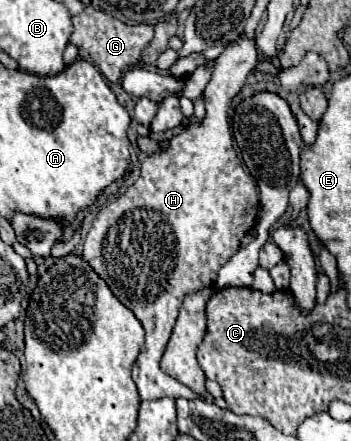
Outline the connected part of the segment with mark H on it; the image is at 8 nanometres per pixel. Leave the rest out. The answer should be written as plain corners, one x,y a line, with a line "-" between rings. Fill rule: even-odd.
236,38
224,48
224,52
214,60
212,78
204,90
206,116
188,124
180,134
176,134
168,148
146,156
140,166
138,180
98,212
90,232
84,238
82,258
100,274
100,278
106,280
114,296
134,312
146,330
146,342
132,366
132,378
138,386
140,400
172,396
174,390
178,390
178,396
186,396
190,400
202,398
198,392
162,372
160,358
168,344
184,294
212,286
222,264
238,252
242,238
256,224
258,188
234,152
232,130
228,124
228,104
240,92
248,72
256,66
256,62
258,50
254,38

